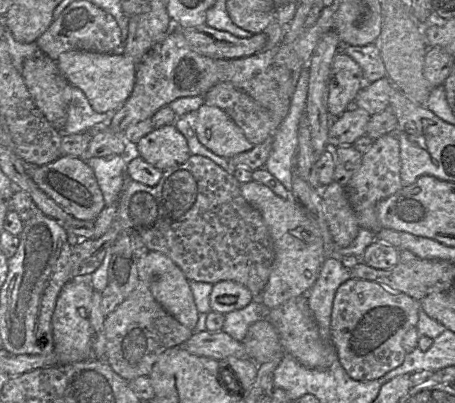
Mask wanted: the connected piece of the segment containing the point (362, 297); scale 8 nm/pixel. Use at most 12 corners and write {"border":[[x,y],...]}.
{"border":[[350,278],[334,296],[331,342],[346,373],[400,366],[420,301]]}

